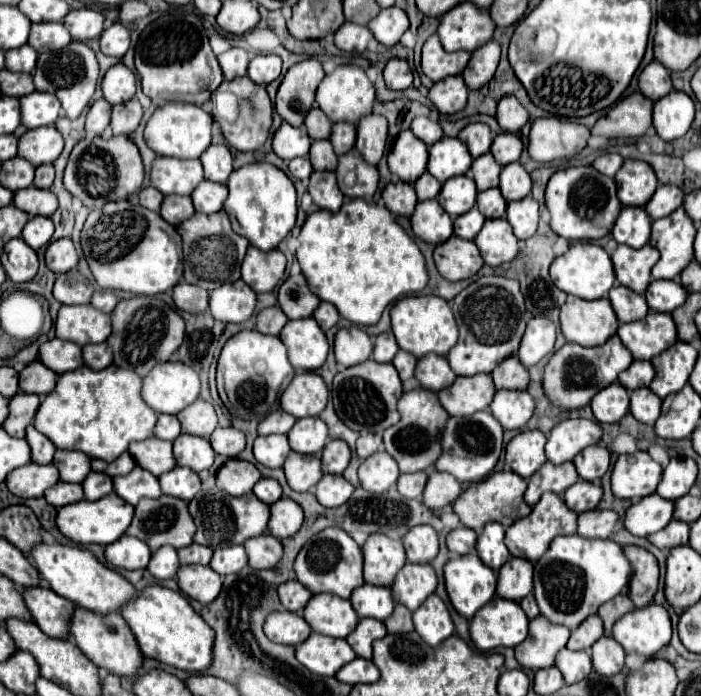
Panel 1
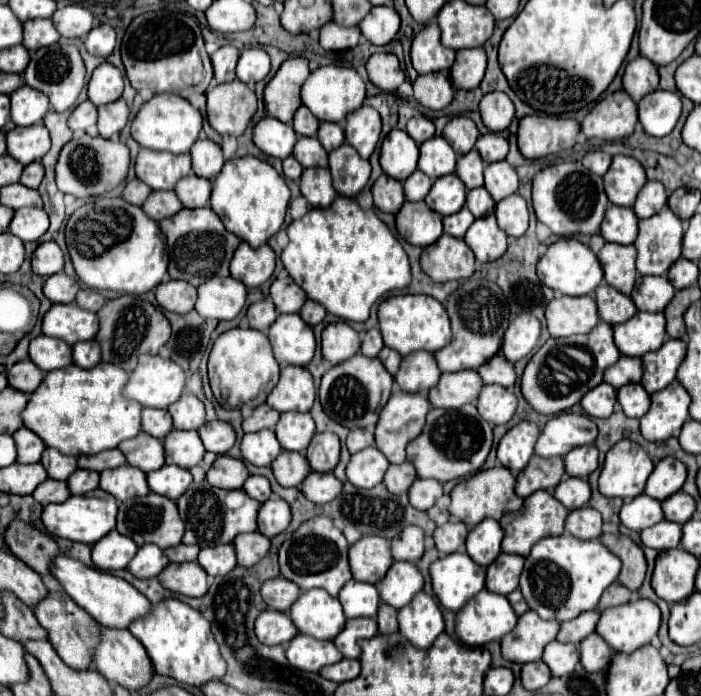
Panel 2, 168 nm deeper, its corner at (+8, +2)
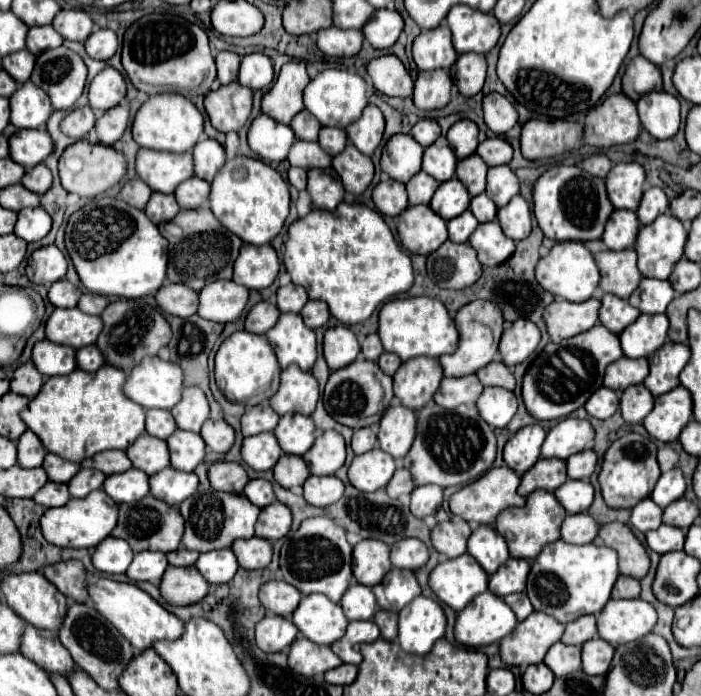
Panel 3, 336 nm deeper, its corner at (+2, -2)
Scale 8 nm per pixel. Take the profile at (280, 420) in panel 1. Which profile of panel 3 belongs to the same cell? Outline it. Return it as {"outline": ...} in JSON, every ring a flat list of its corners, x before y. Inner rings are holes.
{"outline":[[262,401,242,415,242,435,250,437,264,431,274,431,278,419,280,415,276,415,276,411,268,405,268,401]]}

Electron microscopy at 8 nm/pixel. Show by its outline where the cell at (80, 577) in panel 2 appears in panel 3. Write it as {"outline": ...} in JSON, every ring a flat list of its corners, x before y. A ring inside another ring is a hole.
{"outline":[[98,579,88,585,88,593,96,609,112,621,112,625,132,643,136,651,150,649,156,641,174,641,184,635,184,621,180,621,174,613,166,611,160,603,156,603,146,591,138,589,132,583,118,583,112,579]]}

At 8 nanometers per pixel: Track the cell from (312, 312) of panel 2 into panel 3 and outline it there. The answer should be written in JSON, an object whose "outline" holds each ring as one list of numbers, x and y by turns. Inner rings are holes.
{"outline":[[308,301,300,311,300,315,310,329,318,329,328,321,330,311,328,311,328,305,324,305,324,301]]}

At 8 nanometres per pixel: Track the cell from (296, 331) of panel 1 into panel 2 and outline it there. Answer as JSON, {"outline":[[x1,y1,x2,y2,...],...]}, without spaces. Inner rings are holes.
{"outline":[[278,315,270,327,270,343,274,349,276,361,286,365,308,365,316,351,316,339,312,327,302,321,300,315]]}

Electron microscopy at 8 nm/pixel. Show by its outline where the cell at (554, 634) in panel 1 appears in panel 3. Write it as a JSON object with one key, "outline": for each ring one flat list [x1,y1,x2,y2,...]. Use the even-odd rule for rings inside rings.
{"outline":[[532,611,524,621,520,621,504,641,500,641,500,657,506,665,526,667,540,663,546,651,562,637,564,625,552,615]]}

